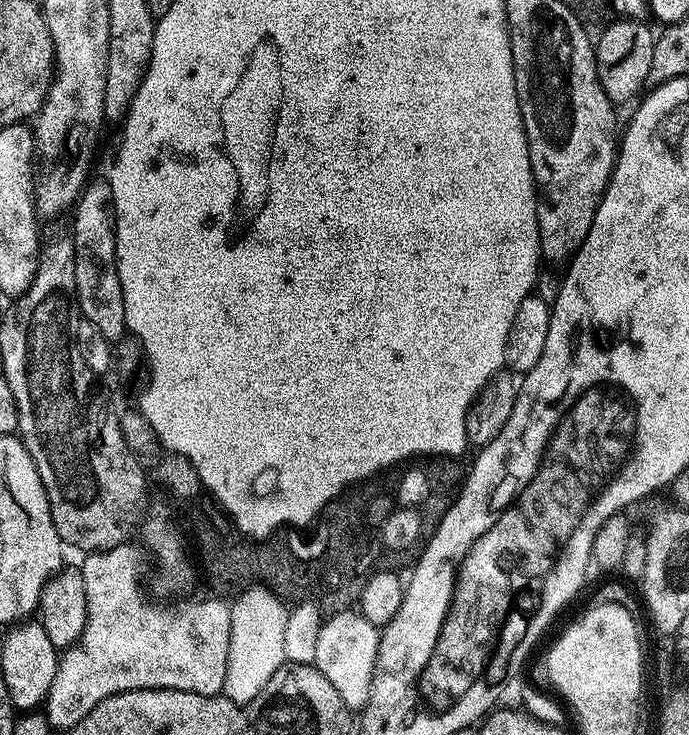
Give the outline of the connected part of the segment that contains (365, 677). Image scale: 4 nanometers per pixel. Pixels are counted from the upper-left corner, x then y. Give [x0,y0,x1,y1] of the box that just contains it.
[315,610,381,710]

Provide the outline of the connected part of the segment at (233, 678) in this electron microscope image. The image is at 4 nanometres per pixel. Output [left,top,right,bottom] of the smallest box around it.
[223,600,289,704]

